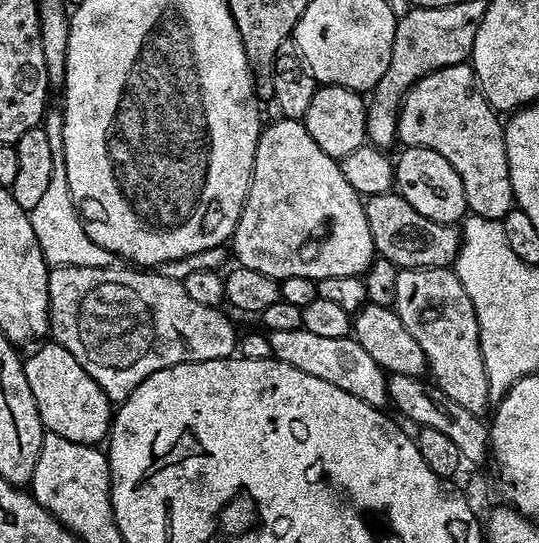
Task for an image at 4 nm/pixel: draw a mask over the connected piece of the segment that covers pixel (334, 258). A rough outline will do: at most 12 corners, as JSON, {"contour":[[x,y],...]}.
{"contour":[[267,123],[234,227],[279,282],[362,276],[363,197],[305,123]]}

